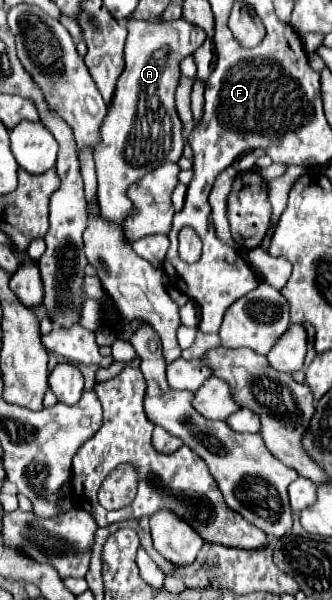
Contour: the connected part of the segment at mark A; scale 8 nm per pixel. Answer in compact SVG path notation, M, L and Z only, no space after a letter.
M183 18L163 24L129 20L127 30L125 70L117 80L113 100L101 124L101 142L95 146L101 214L117 224L123 224L123 218L133 206L125 194L127 188L147 172L161 166L163 154L165 162L177 162L183 154L183 126L175 110L175 90L181 78L179 62L193 54L207 38L201 28Z

